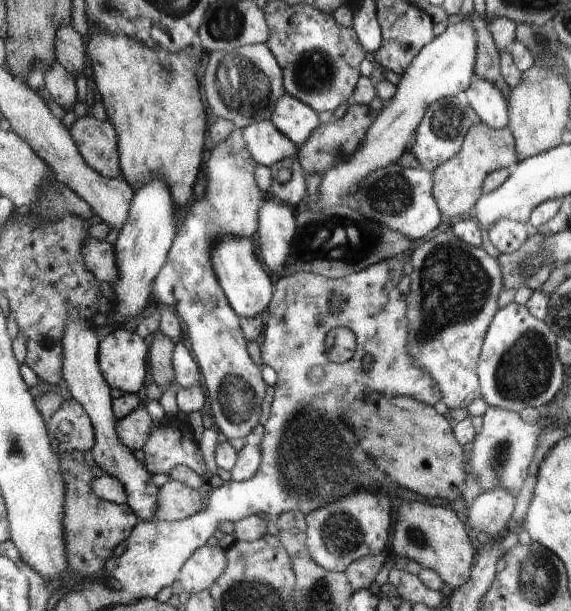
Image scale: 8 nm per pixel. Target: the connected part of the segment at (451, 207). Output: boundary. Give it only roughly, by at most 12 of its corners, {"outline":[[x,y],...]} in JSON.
{"outline":[[482,122],[435,166],[442,227],[471,216],[481,183],[520,161],[509,127]]}

